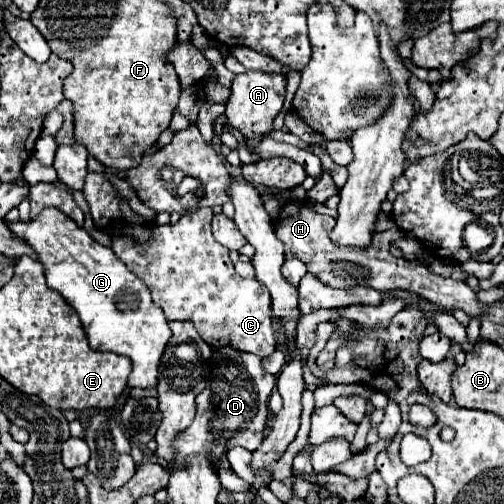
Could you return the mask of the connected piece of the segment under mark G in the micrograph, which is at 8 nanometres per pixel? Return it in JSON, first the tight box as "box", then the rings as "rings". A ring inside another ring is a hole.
{"box":[6,207,172,387],"rings":[[[46,207],[30,221],[6,223],[8,229],[26,241],[44,265],[48,287],[58,291],[78,313],[88,343],[96,351],[112,351],[130,357],[130,387],[156,387],[162,353],[172,337],[168,321],[150,297],[148,287],[114,255],[112,249],[94,241],[60,209]]]}

